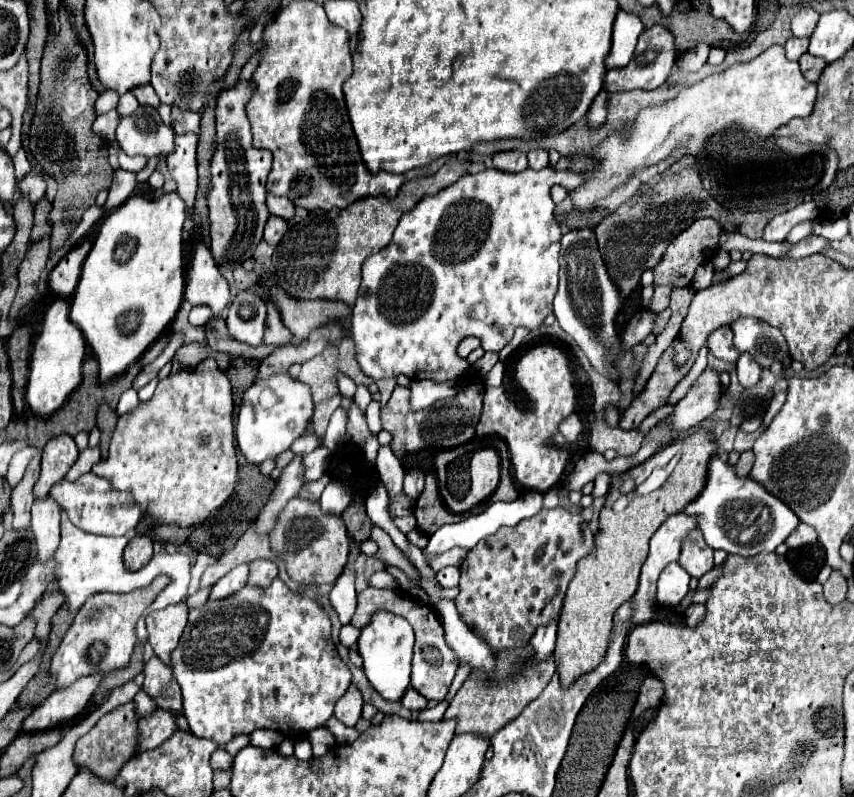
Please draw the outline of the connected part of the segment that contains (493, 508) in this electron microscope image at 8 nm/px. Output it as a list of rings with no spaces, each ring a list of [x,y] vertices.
[[[526,491],[524,495],[520,495],[516,501],[494,501],[484,513],[478,513],[478,515],[468,515],[466,519],[458,521],[458,523],[452,523],[452,525],[444,525],[440,527],[434,535],[430,535],[428,539],[428,545],[422,549],[424,553],[424,559],[430,561],[438,555],[442,555],[444,551],[452,549],[452,547],[466,547],[466,549],[472,549],[478,541],[486,539],[488,535],[496,533],[502,525],[516,525],[524,519],[530,519],[532,515],[536,515],[538,511],[542,509],[542,493],[540,491]]]

